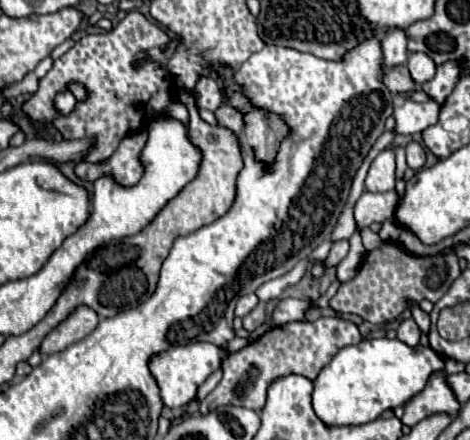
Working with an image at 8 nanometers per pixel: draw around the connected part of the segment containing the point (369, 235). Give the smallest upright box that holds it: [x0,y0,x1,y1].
[362,229,386,251]

